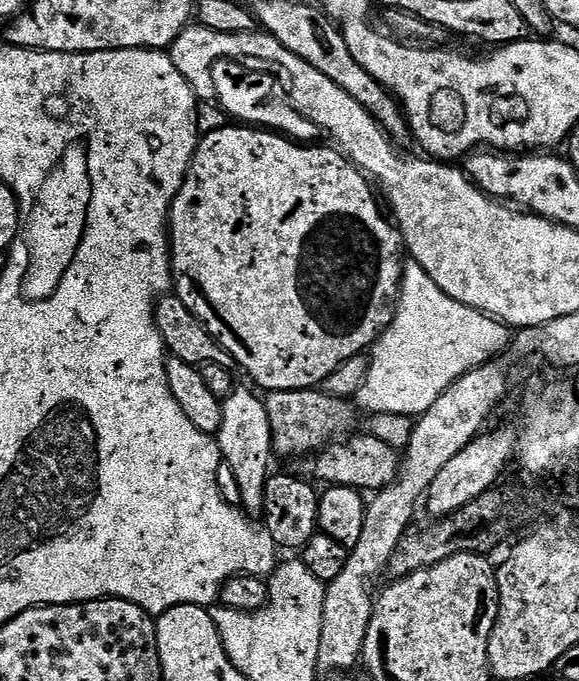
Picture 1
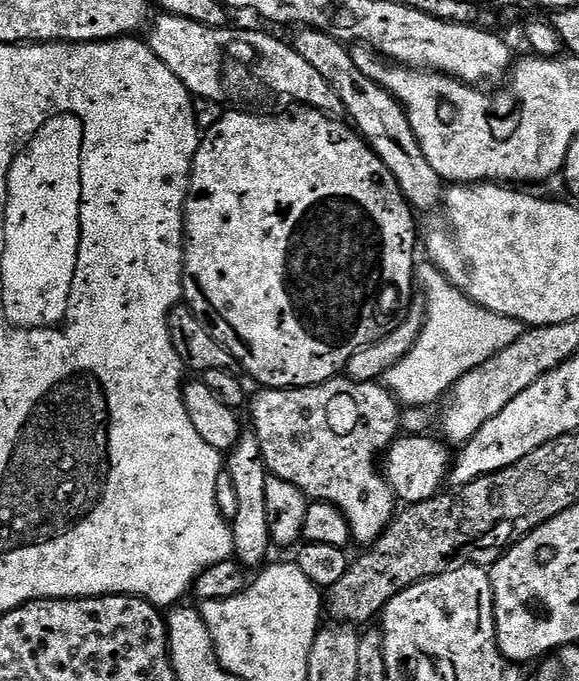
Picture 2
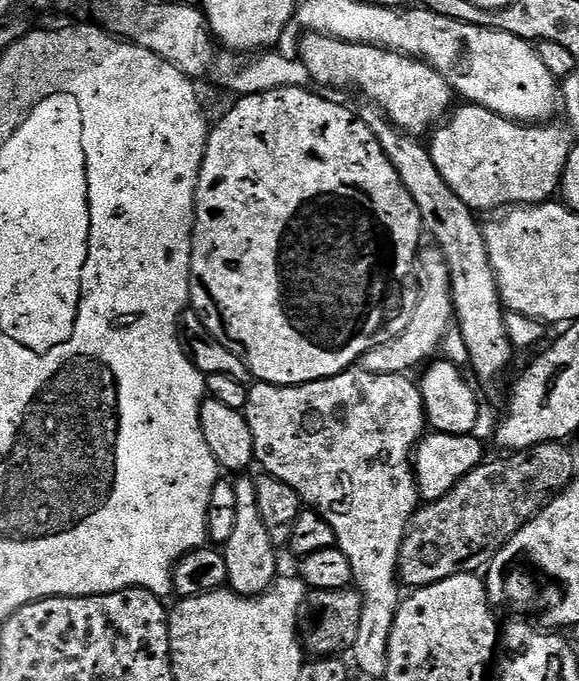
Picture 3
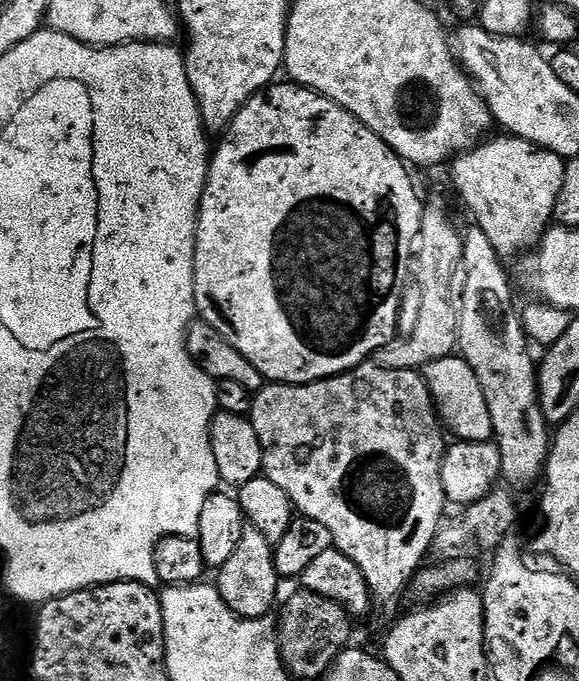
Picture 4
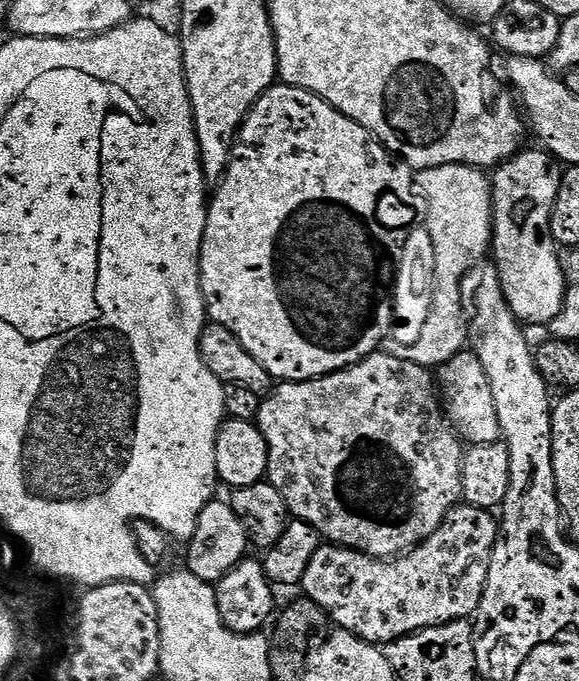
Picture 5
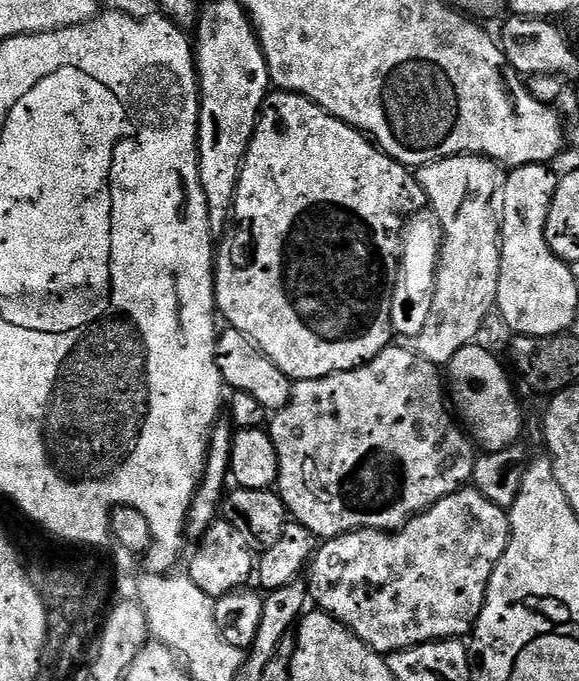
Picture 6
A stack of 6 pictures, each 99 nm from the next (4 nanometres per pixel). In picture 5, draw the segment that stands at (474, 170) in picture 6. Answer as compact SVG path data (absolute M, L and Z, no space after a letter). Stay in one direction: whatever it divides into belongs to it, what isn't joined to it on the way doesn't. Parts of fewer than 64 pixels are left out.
M447 164L422 168L415 173L414 179L428 204L426 227L434 244L434 283L430 295L430 306L426 322L423 323L422 334L413 345L395 345L394 354L406 362L414 362L429 370L439 369L440 365L450 362L460 352L465 351L470 340L470 324L466 319L466 296L460 287L464 284L464 275L483 258L489 255L494 235L492 223L492 181L481 169L472 168L469 164Z

